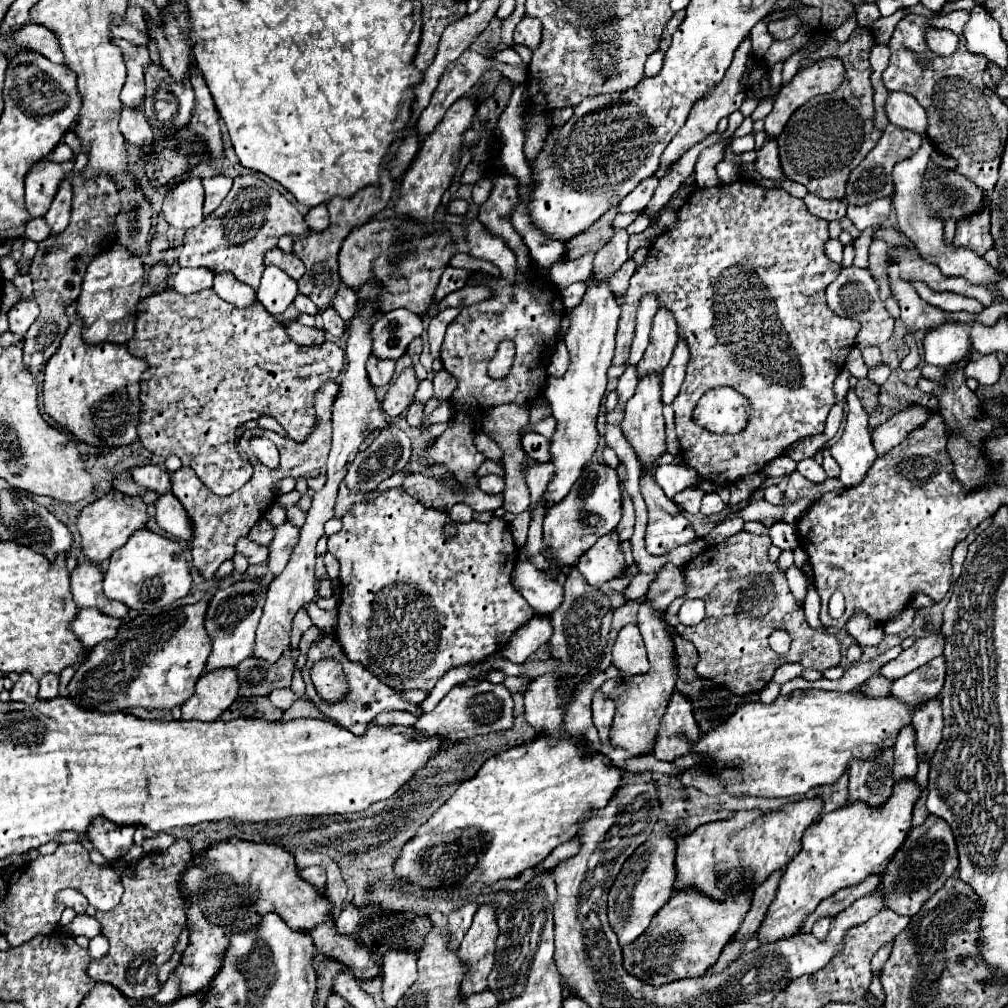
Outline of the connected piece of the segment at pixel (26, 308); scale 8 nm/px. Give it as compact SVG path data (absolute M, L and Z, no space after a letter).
M35 300L31 302L17 302L9 312L9 332L25 336L25 332L29 330L29 326L35 322L35 318L39 316L39 306Z

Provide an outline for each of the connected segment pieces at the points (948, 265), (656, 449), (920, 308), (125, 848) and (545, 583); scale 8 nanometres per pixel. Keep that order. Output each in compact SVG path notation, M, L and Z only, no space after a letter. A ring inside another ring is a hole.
M925 137L920 149L907 160L901 160L895 164L893 168L893 182L895 182L895 192L893 192L893 204L895 204L895 212L897 212L897 220L899 220L899 230L913 240L913 244L917 246L919 254L923 260L933 262L941 268L941 272L945 276L961 276L965 280L969 280L975 286L983 286L993 294L993 302L1007 302L997 288L997 276L1001 276L999 270L995 270L985 258L977 256L975 252L969 252L969 248L957 248L955 244L945 240L945 222L941 220L941 216L937 216L935 212L931 212L927 200L925 200L925 186L923 186L923 174L927 170L930 156L934 151L933 144L929 138Z
M647 374L641 376L635 388L635 394L629 398L627 406L625 406L625 418L621 424L621 430L627 438L627 442L633 446L633 450L637 452L637 458L641 460L643 466L651 468L653 460L657 456L661 456L665 452L665 432L663 432L663 414L661 414L663 402L661 402L661 374Z
M891 260L889 263L888 275L893 298L901 308L901 320L909 334L915 334L919 330L929 330L929 328L941 324L943 320L953 320L959 316L959 312L953 312L953 314L941 312L941 308L933 308L925 302L919 302L917 292L913 292L913 288L909 288L909 284L905 284L899 278L897 260Z
M93 820L87 838L105 856L105 860L121 860L133 846L135 826L119 826L109 820Z
M517 562L513 570L513 586L523 594L537 614L549 614L561 606L563 586L545 578L545 574L533 564Z

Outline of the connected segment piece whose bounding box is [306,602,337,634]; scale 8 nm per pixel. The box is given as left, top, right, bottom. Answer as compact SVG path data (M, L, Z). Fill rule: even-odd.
M310 602L306 608L315 626L325 630L327 634L331 634L335 630L335 626L337 626L337 610L321 610L315 602Z

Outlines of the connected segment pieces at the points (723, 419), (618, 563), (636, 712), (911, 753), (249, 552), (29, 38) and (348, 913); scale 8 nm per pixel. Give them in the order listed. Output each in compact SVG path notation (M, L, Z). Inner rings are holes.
M727 386L713 388L697 402L693 418L711 432L739 432L747 422L747 398Z
M617 532L601 536L601 540L597 540L593 548L589 548L579 558L575 568L593 588L599 588L603 582L621 576L625 572L625 566L623 566L623 554L619 550Z
M641 604L639 608L639 620L637 626L641 630L641 636L645 640L647 658L649 658L649 672L637 674L637 676L617 676L613 680L607 680L599 690L615 700L615 716L609 732L611 746L619 748L623 744L645 744L645 748L639 750L639 756L645 756L651 752L651 746L655 744L659 722L665 714L667 702L671 694L675 692L675 652L673 642L669 634L669 626L661 620L661 612L655 612L647 604Z
M907 724L895 742L895 766L893 778L913 778L917 774L917 752L913 748L913 728Z
M241 538L235 546L235 552L241 552L249 564L261 564L267 560L267 548L265 546L257 546L255 542Z
M23 24L21 28L15 30L11 40L19 46L19 50L39 52L39 54L47 56L51 62L57 62L57 64L63 62L63 54L61 54L61 50L57 46L57 40L55 40L53 32L49 32L43 26Z
M345 902L345 908L343 908L339 920L335 922L337 932L343 936L353 936L357 930L357 924L359 924L359 910L351 902Z

